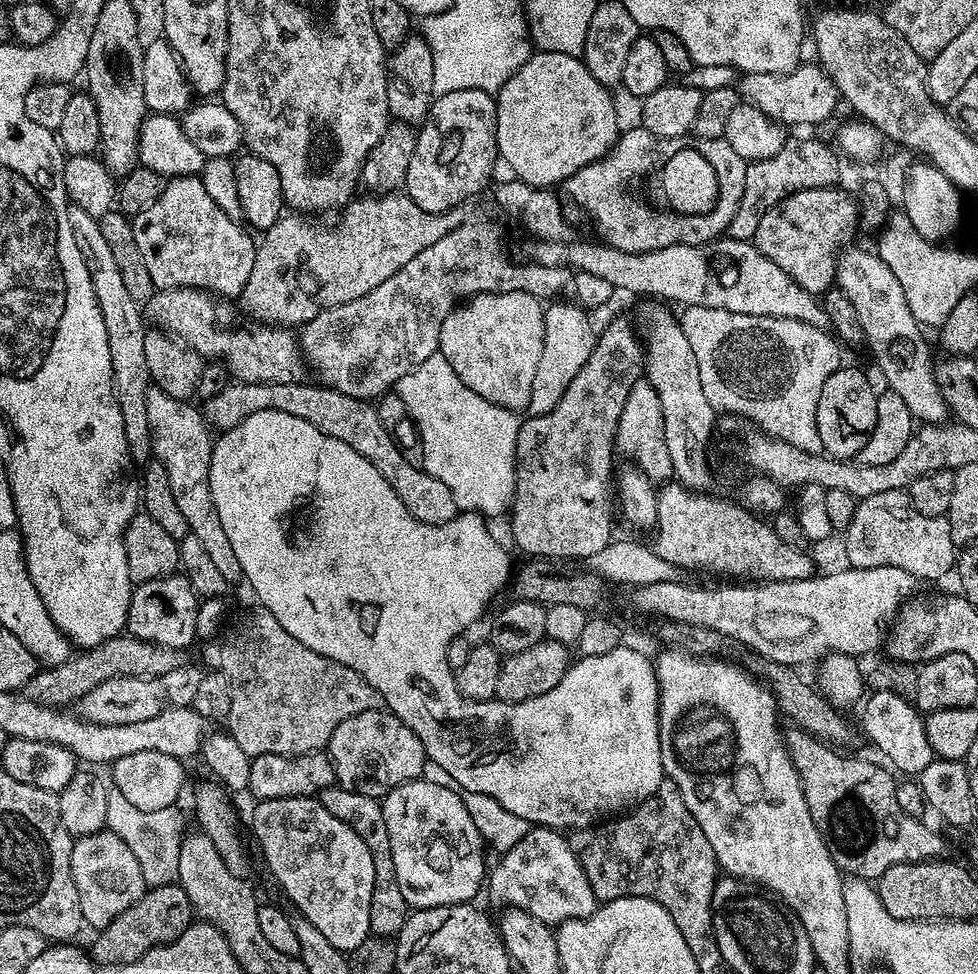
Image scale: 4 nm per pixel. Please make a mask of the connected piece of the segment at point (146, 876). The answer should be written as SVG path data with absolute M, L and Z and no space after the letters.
M113 791L109 795L106 806L107 831L118 834L118 838L122 838L126 846L130 846L130 850L134 852L138 860L142 878L148 888L177 883L178 850L182 831L180 832L180 816L176 811L175 807L171 807L163 808L160 812L143 812L130 806L130 802L126 802L126 798L122 798L120 792Z

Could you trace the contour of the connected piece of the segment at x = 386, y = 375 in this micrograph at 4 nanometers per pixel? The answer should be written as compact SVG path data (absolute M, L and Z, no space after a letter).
M488 220L481 224L465 222L450 230L446 238L438 238L434 246L426 246L422 254L410 258L410 262L406 262L398 274L390 274L390 278L386 278L382 286L374 286L370 294L362 294L362 298L354 298L354 302L322 310L318 318L299 329L300 350L304 353L307 367L316 371L315 379L325 388L372 402L389 391L396 381L410 374L418 362L426 362L426 358L438 351L442 322L457 304L478 294L518 292L521 288L535 296L547 298L555 290L559 276L562 276L562 272L558 268L528 266L523 272L518 265L508 261L504 253L504 236L498 225Z

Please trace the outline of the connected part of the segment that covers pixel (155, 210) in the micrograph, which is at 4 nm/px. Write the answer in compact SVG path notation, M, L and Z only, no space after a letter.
M199 175L169 179L155 202L131 221L134 242L138 242L138 251L157 290L199 288L220 298L242 294L250 270L254 270L257 241L248 237L249 229L243 223L218 210Z

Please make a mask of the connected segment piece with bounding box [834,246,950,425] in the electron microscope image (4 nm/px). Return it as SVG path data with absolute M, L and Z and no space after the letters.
M845 247L837 255L835 287L850 298L854 311L858 313L858 322L862 322L866 348L872 351L888 383L885 385L898 394L902 402L906 402L913 421L921 425L943 424L949 419L950 413L938 390L934 362L930 360L928 344L920 333L923 332L922 326L906 302L906 294L902 294L900 277L892 273L875 251L867 252L864 248L856 247Z

